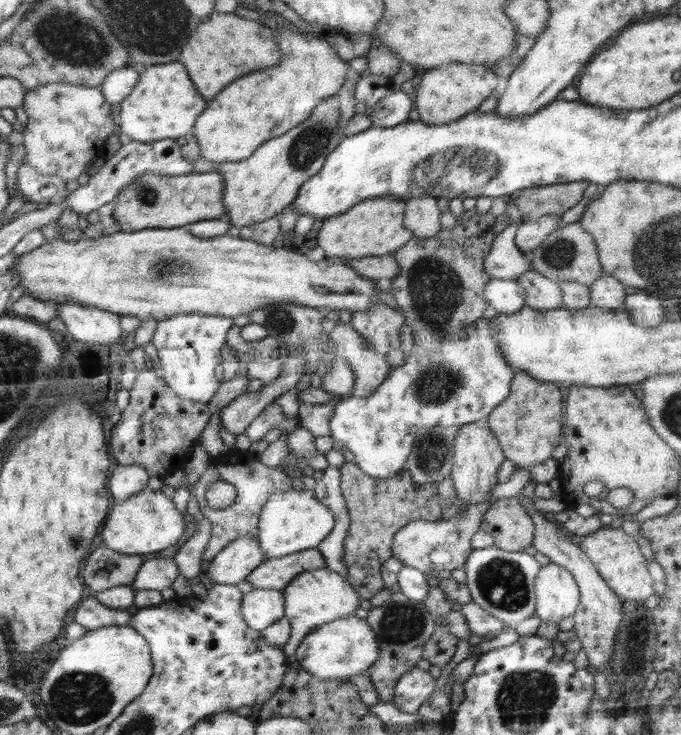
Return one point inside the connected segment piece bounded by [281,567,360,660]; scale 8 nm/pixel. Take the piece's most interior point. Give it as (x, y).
(313, 598)

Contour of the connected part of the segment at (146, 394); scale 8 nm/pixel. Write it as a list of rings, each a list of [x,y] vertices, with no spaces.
[[[155,368],[138,372],[129,394],[130,402],[109,438],[112,456],[118,465],[137,464],[158,477],[200,440],[214,410],[206,403],[179,398]]]

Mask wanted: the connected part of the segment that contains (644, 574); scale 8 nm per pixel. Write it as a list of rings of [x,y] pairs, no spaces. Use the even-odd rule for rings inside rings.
[[[603,526],[596,532],[590,533],[577,541],[579,547],[594,563],[599,575],[616,595],[645,602],[647,598],[655,594],[653,587],[655,581],[648,572],[647,560],[640,552],[638,543],[621,527]]]

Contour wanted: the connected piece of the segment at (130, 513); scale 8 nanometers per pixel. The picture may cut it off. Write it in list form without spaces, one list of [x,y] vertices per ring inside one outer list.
[[[148,486],[139,493],[116,502],[105,522],[102,544],[125,555],[157,553],[177,544],[178,539],[185,533],[183,516],[176,509],[174,501],[166,497],[161,490],[153,490]]]

